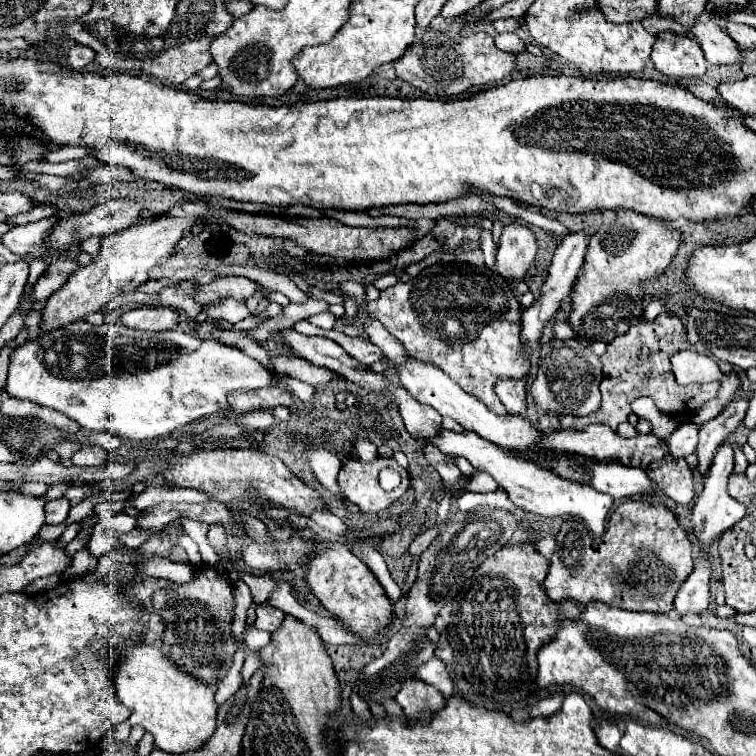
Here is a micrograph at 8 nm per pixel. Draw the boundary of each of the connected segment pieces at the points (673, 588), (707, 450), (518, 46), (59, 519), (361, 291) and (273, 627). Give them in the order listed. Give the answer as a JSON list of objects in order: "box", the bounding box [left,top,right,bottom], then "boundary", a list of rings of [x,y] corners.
[{"box":[545,501,693,613],"boundary":[[[627,501],[617,505],[615,513],[609,515],[609,543],[597,543],[591,536],[583,533],[585,529],[571,529],[571,523],[565,521],[565,527],[557,533],[557,549],[551,557],[549,575],[545,579],[545,591],[551,601],[575,601],[579,609],[589,601],[601,601],[609,607],[621,607],[629,611],[653,611],[653,613],[669,613],[673,609],[673,599],[683,585],[683,581],[693,571],[691,557],[691,539],[685,529],[679,525],[677,517],[665,507],[653,507],[651,503],[635,503]]]},{"box":[697,389,753,473],"boundary":[[[741,389],[741,399],[731,401],[731,405],[723,413],[703,423],[703,427],[699,429],[699,445],[697,445],[697,459],[699,459],[697,471],[699,473],[707,473],[717,447],[741,425],[747,405],[749,405],[749,397],[753,397],[753,393]]]},{"box":[493,33,525,53],"boundary":[[[495,33],[493,41],[495,41],[497,49],[507,51],[507,53],[521,53],[521,51],[525,51],[525,43],[515,33]]]},{"box":[45,497,69,525],"boundary":[[[65,497],[49,501],[45,505],[45,523],[47,525],[59,525],[67,519],[69,515],[69,501]]]},{"box":[341,281,367,307],"boundary":[[[347,281],[347,283],[341,283],[341,289],[343,289],[343,295],[345,297],[353,297],[359,301],[359,305],[363,307],[367,301],[365,301],[365,287],[357,281]]]},{"box":[255,603,285,631],"boundary":[[[261,603],[259,607],[257,607],[257,619],[255,619],[255,625],[261,625],[261,629],[265,629],[265,631],[277,631],[279,629],[279,625],[283,623],[283,619],[285,619],[285,611],[279,611],[279,609],[275,609],[275,607],[271,607],[271,605],[267,605],[267,603]]]}]

